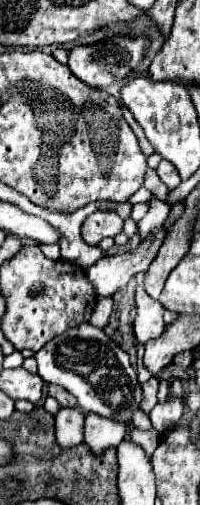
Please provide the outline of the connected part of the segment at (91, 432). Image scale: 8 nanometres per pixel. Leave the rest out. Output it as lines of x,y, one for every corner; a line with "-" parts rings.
89,413
85,419
85,443
101,455
103,449
107,447
117,447
125,437
127,437
129,427
121,421
101,417
97,413

